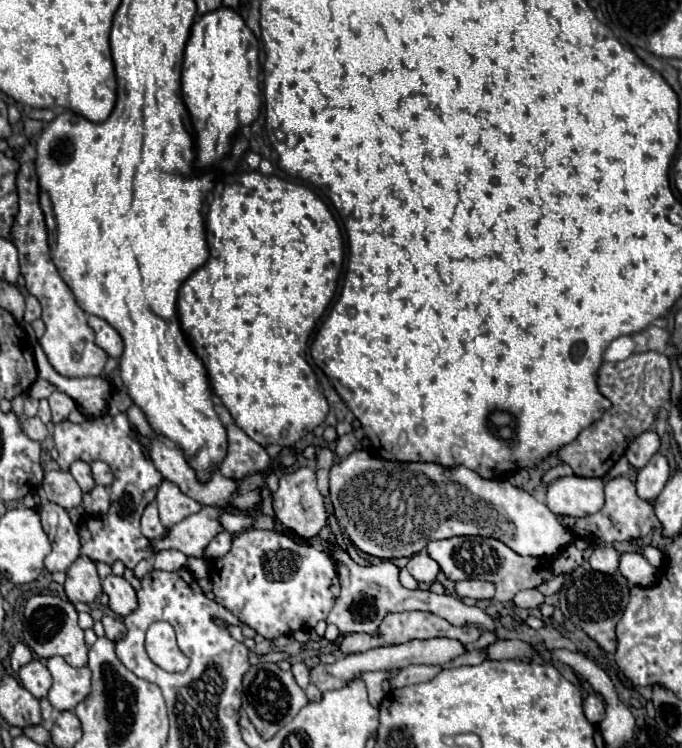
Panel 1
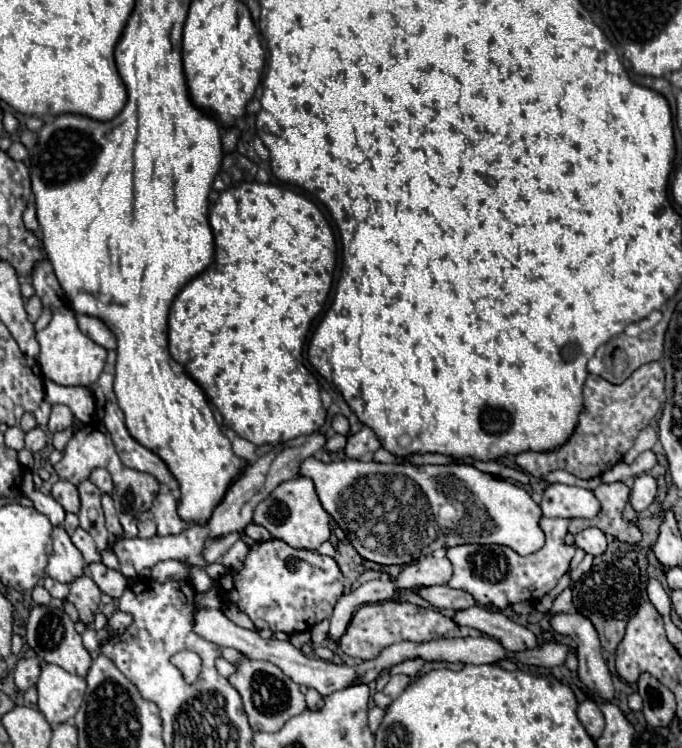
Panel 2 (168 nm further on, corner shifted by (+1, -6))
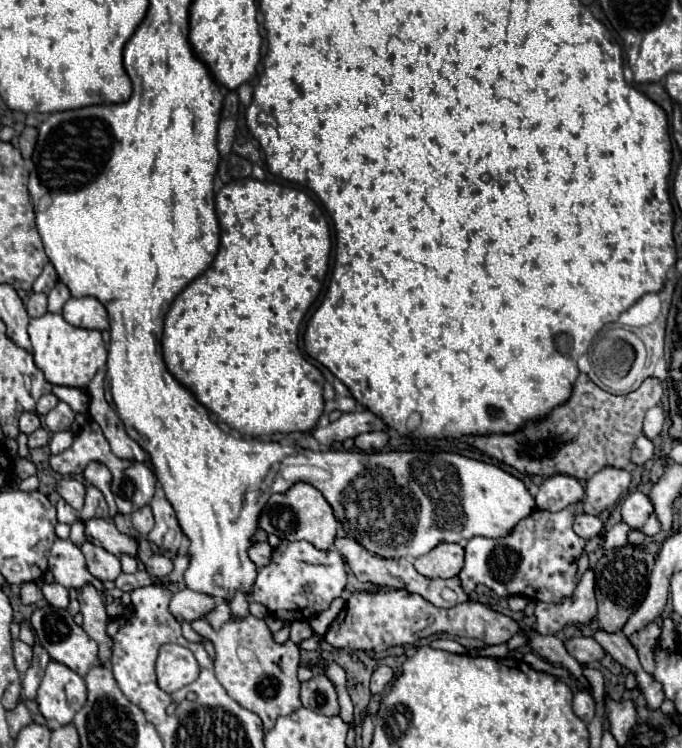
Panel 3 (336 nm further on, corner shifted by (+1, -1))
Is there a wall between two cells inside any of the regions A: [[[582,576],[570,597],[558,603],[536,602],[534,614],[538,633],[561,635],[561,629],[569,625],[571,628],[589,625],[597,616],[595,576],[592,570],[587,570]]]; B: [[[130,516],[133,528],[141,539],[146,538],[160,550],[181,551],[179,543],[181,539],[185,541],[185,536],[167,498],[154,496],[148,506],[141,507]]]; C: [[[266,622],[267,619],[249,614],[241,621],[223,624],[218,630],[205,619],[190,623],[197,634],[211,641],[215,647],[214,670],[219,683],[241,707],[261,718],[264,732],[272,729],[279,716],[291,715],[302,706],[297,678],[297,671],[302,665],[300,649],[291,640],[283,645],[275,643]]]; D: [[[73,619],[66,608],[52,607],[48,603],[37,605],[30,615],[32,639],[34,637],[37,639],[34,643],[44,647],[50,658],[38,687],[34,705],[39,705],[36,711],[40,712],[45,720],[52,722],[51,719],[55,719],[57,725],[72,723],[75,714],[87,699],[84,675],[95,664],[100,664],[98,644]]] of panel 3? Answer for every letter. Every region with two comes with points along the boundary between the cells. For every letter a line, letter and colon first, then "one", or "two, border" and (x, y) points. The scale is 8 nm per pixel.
A: one
B: two, border (148, 506), (152, 512), (153, 526), (146, 537)
C: one
D: two, border (50, 660), (62, 662), (83, 678)

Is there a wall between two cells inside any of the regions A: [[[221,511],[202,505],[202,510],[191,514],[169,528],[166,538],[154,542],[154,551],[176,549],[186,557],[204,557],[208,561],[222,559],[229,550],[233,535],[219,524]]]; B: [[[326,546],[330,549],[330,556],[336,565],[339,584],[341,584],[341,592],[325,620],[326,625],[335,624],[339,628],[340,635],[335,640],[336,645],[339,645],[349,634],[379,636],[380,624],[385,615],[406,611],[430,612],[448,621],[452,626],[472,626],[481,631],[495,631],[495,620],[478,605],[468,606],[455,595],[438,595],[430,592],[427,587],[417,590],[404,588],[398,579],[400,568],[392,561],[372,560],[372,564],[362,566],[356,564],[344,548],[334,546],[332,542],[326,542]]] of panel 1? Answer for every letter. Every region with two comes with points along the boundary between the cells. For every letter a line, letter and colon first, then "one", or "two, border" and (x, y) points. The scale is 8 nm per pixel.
A: two, border (222, 531), (205, 546), (202, 552), (203, 556)
B: one

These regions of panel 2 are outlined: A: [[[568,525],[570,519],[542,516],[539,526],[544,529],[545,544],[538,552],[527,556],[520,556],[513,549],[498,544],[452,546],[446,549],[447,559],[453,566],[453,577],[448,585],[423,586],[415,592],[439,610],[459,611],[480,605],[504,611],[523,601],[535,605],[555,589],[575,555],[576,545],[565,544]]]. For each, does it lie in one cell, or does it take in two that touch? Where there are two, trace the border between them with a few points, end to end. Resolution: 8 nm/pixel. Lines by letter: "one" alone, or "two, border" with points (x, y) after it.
A: two, border (447, 585), (463, 589), (472, 597), (476, 604)

